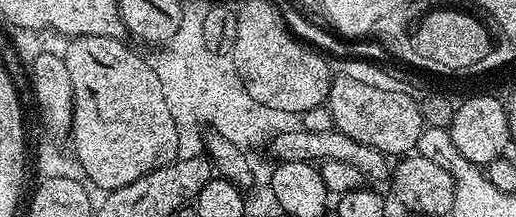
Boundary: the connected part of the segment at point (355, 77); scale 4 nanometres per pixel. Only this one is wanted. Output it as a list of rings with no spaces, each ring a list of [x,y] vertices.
[[[347,60],[342,64],[344,66],[340,70],[336,69],[332,73],[331,87],[325,103],[332,114],[334,129],[388,156],[406,156],[412,153],[419,145],[419,137],[425,125],[424,111],[419,111],[414,96],[393,75],[386,74],[382,65],[358,60]]]

